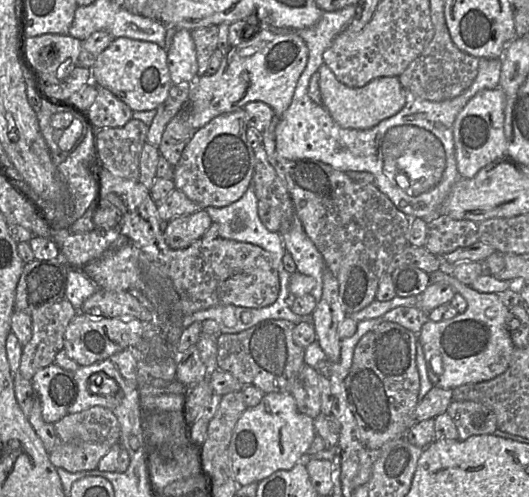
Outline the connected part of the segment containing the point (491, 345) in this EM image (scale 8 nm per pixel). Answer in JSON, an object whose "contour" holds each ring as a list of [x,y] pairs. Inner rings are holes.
{"contour":[[[441,270],[429,274],[430,283],[445,283],[467,301],[467,309],[455,317],[434,322],[428,320],[420,330],[428,376],[434,386],[454,389],[464,384],[491,380],[509,367],[513,345],[508,321],[510,312],[497,293],[480,293]]]}

